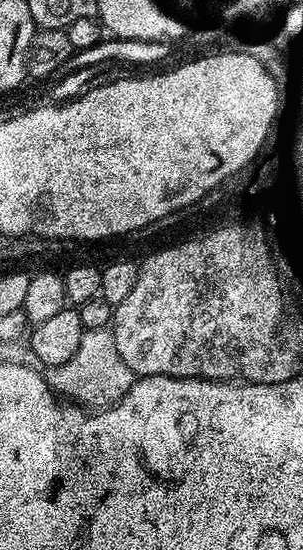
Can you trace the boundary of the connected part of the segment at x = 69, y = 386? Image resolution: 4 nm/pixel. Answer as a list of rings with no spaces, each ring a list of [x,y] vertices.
[[[103,328],[85,331],[80,336],[80,346],[76,348],[76,352],[72,352],[72,356],[64,360],[64,364],[49,367],[45,379],[47,386],[54,391],[55,395],[61,396],[67,403],[77,404],[82,408],[105,408],[113,406],[123,398],[130,385],[136,381],[136,375],[128,368],[128,364],[120,360],[109,329]]]

